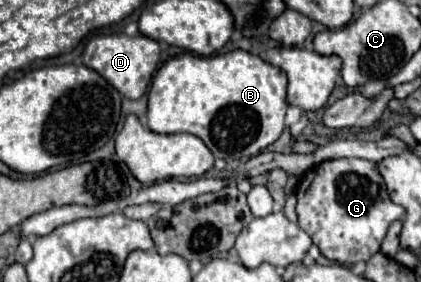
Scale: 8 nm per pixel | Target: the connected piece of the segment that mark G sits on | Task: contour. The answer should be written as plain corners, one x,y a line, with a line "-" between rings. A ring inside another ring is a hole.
329,159
311,167
297,185
297,225
313,239
321,255
341,265
367,261
381,249
389,225
405,217
405,207
391,201
373,161

